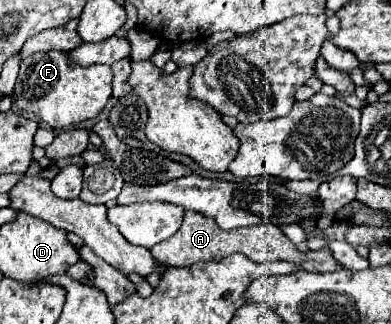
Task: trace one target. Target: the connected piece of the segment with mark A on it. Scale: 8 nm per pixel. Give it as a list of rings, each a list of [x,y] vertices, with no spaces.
[[[187,210],[177,234],[167,238],[165,242],[159,242],[151,248],[151,254],[155,260],[165,262],[167,266],[193,266],[197,262],[205,260],[221,260],[229,254],[241,252],[253,262],[275,262],[275,260],[287,260],[287,262],[301,262],[305,270],[309,272],[333,272],[339,270],[341,264],[331,256],[327,248],[321,248],[317,252],[299,252],[295,244],[275,226],[275,224],[253,224],[245,228],[233,228],[233,230],[221,230],[211,218],[201,213]]]

